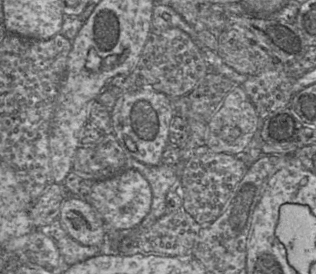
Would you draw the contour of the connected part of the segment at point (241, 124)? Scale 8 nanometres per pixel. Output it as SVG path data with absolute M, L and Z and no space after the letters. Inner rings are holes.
M242 86L234 87L208 121L206 145L214 151L240 156L259 123L257 110Z

